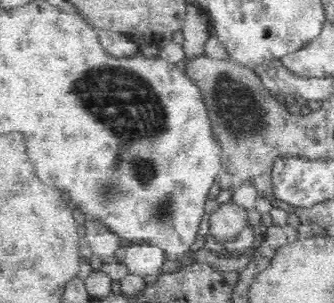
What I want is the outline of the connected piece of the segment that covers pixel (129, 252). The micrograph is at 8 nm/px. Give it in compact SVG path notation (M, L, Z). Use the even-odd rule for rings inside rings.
M124 244L123 262L130 274L155 276L167 259L164 250L155 245Z

